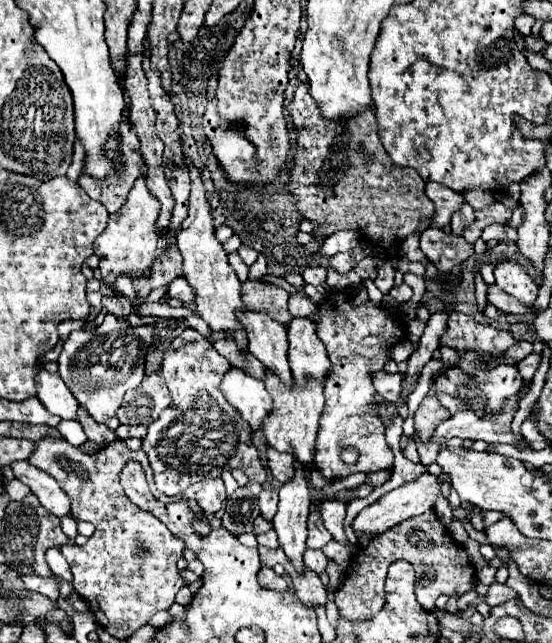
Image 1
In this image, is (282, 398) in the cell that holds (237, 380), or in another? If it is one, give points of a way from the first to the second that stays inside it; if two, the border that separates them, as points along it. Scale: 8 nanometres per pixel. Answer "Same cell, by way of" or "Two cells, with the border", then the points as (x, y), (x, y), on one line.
Two cells, with the border (261, 429), (263, 418), (269, 415), (269, 412), (271, 412), (272, 408), (272, 398), (271, 395), (268, 393), (268, 390), (266, 389), (264, 380)

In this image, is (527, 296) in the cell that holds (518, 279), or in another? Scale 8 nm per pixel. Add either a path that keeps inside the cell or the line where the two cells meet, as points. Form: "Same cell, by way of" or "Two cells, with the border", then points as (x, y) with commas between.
Same cell, by way of (521, 288)

